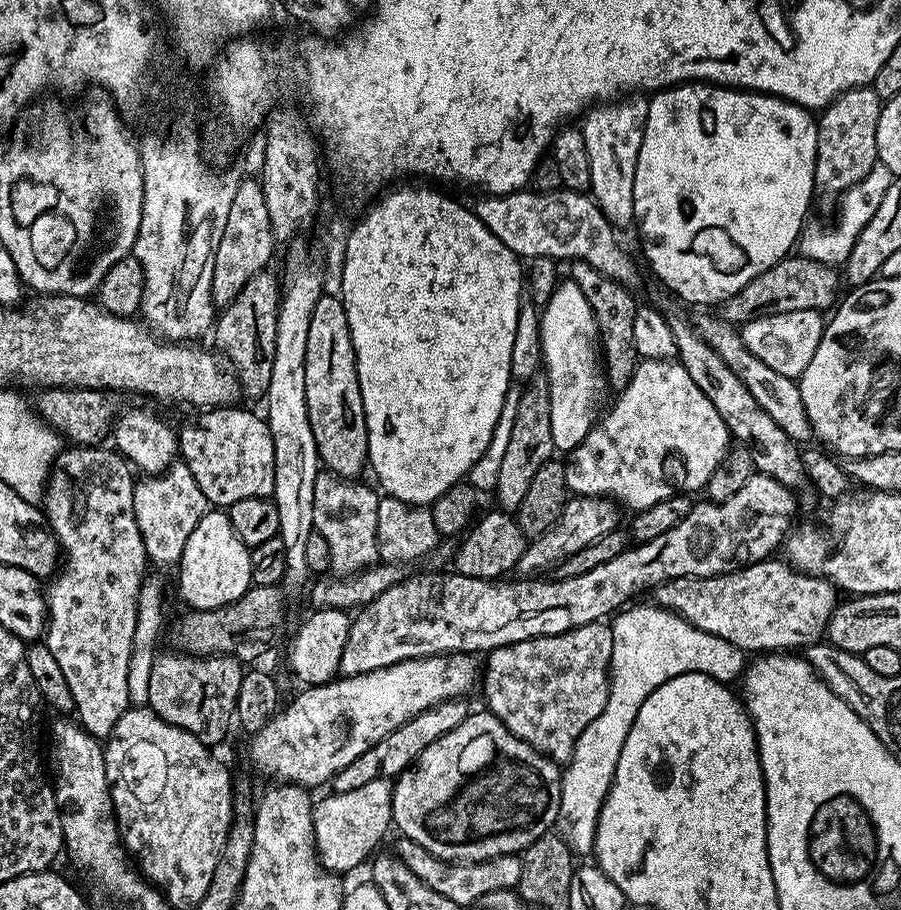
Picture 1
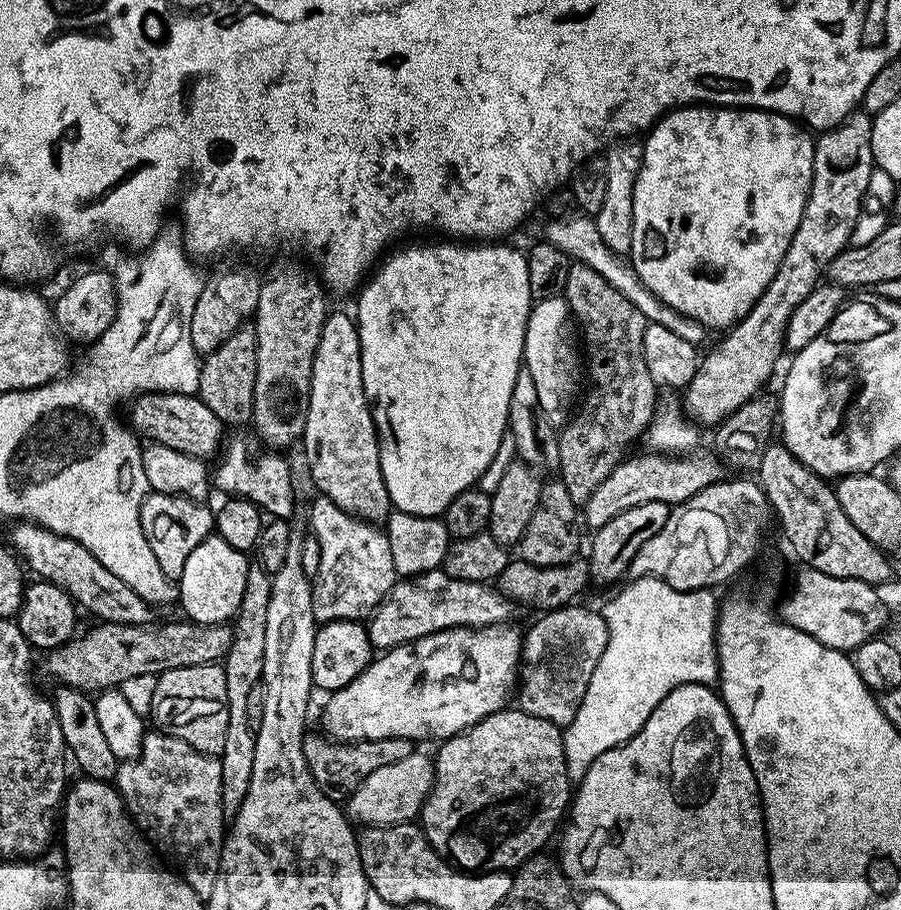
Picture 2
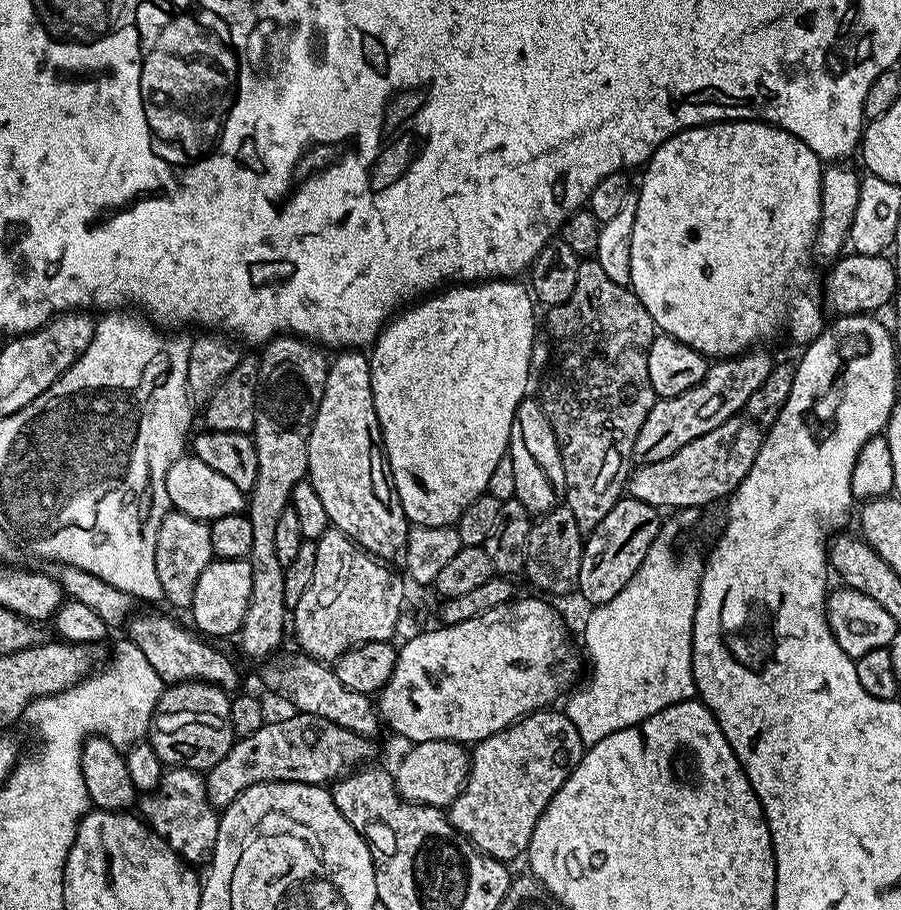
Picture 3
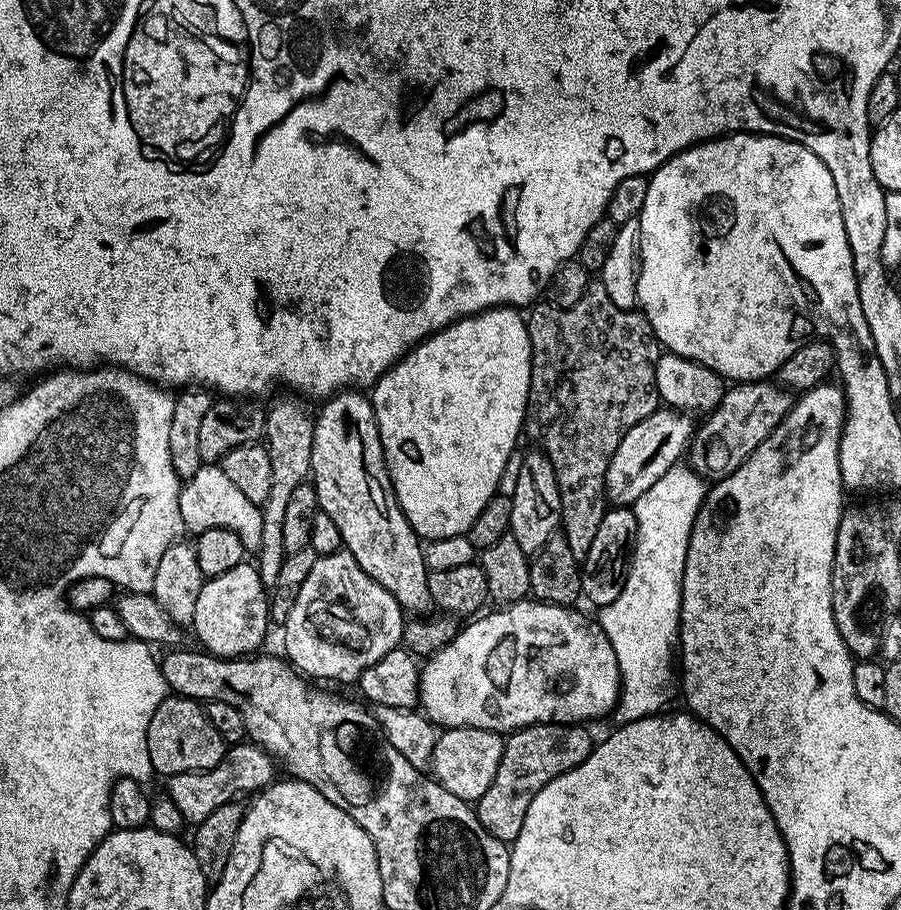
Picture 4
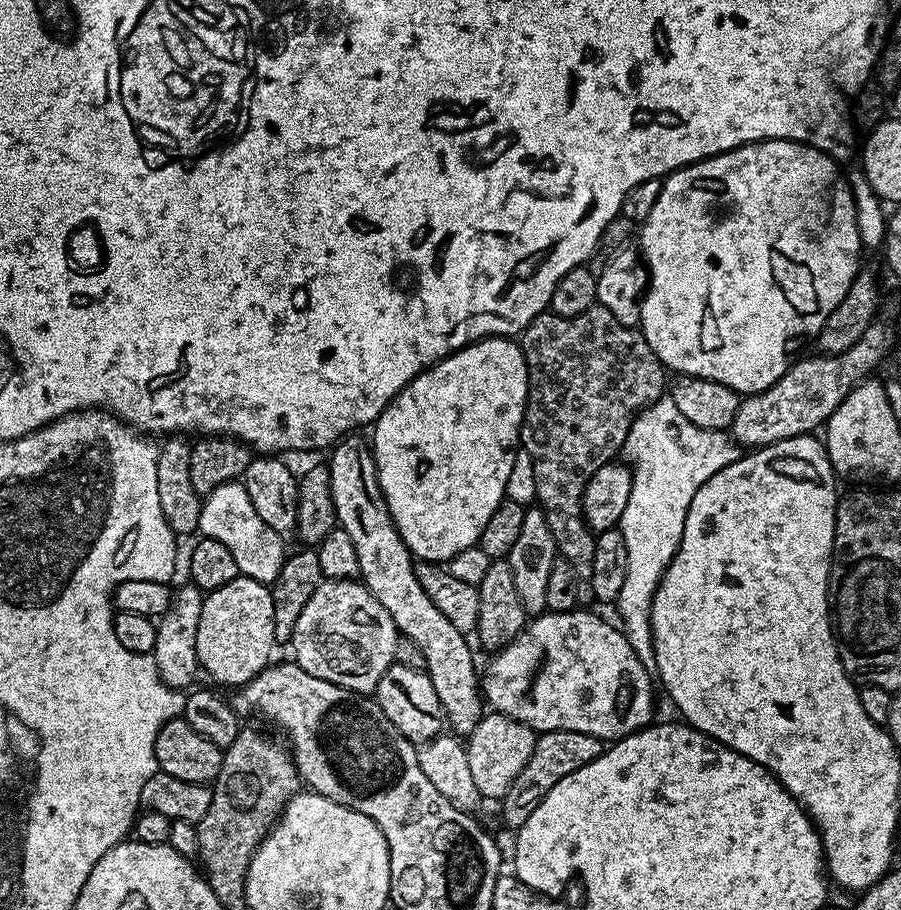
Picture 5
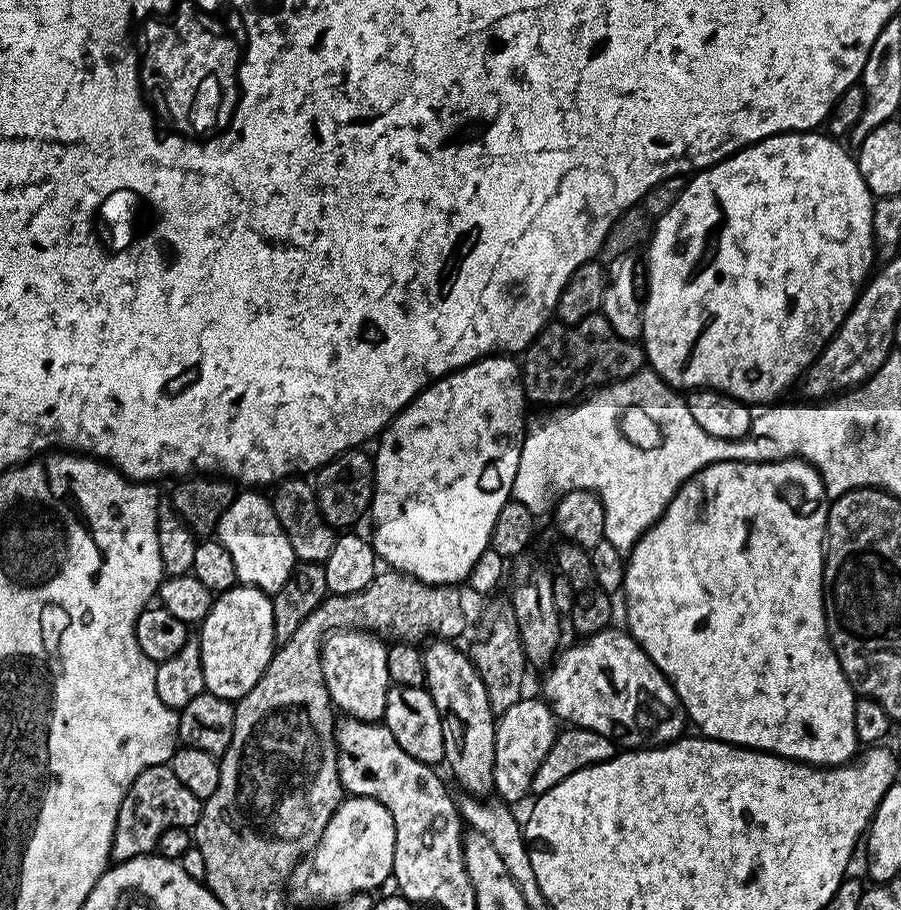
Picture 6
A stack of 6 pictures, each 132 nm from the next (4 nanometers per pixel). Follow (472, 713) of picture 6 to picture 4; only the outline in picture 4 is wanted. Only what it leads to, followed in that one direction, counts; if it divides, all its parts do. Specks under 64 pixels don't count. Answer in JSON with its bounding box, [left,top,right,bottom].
[310,390,433,614]

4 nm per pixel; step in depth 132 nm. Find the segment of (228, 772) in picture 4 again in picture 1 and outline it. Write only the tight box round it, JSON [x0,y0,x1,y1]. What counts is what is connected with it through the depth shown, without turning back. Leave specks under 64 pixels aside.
[330,698,470,791]

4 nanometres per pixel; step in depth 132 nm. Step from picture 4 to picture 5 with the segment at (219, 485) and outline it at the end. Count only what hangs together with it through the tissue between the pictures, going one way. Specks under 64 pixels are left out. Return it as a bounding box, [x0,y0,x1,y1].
[198,483,286,586]

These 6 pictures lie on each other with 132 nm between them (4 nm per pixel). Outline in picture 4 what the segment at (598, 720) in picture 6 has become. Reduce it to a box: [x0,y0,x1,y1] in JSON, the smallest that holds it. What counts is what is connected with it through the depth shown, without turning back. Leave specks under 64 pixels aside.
[420,598,620,734]

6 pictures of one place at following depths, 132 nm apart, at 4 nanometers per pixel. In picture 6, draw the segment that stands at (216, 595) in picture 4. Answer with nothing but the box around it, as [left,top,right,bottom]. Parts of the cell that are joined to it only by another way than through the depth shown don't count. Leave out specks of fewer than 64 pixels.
[198,586,277,700]

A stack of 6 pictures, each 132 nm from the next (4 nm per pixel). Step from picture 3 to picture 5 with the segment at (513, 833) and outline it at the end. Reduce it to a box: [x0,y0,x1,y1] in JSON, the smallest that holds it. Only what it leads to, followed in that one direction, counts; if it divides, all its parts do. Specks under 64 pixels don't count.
[499,730,605,830]

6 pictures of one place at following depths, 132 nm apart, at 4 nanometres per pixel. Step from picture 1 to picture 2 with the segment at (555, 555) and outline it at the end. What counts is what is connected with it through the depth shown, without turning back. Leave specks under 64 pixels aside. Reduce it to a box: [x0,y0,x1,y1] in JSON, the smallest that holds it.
[582,451,725,530]

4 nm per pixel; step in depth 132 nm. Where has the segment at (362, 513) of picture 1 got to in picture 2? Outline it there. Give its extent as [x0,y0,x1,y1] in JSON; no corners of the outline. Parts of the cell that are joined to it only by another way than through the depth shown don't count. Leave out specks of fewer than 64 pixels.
[308,495,398,624]

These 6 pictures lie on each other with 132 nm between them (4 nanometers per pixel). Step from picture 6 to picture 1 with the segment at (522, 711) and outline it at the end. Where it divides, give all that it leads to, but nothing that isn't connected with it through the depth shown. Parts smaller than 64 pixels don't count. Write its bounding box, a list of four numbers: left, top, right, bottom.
[312,779,393,874]

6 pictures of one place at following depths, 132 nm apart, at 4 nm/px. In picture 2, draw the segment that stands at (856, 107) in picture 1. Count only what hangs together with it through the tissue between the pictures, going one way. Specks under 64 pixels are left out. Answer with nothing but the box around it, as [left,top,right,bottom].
[683,110,874,426]

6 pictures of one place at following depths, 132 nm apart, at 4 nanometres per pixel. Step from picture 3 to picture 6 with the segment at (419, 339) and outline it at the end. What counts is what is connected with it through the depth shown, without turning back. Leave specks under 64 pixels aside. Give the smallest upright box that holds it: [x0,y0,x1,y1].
[370,354,526,586]

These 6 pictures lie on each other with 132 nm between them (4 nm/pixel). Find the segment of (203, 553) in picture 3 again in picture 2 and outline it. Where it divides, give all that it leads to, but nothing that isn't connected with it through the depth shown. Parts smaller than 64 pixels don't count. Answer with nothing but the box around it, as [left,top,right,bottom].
[140,492,214,582]

